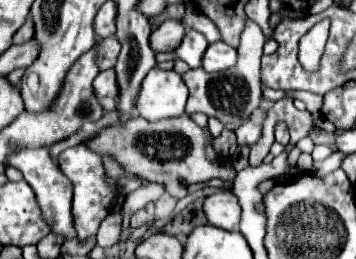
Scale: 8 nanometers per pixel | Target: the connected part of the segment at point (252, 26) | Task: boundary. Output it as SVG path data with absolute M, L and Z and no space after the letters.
M247 18L245 28L240 36L239 62L223 72L217 74L207 74L203 68L189 70L183 74L183 80L189 88L189 100L187 100L187 114L203 112L205 116L213 116L221 120L225 126L237 126L239 122L247 120L261 104L263 98L263 84L259 76L259 60L263 56L263 44L265 36L259 30L259 26Z

